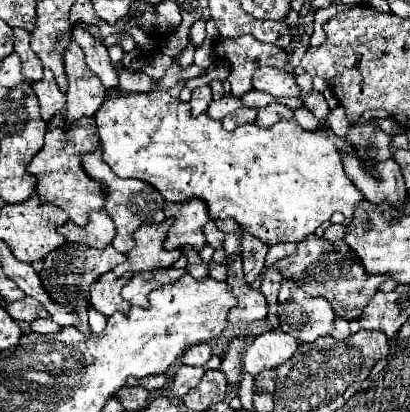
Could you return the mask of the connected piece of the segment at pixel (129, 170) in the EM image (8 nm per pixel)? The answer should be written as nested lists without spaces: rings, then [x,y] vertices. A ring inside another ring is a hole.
[[[150,91],[150,93],[134,93],[134,95],[120,95],[120,97],[110,97],[104,101],[104,105],[98,109],[96,113],[96,123],[98,123],[98,133],[100,133],[100,143],[102,143],[102,149],[104,149],[104,161],[110,165],[110,169],[120,175],[120,177],[134,177],[134,179],[142,179],[150,185],[154,185],[166,201],[172,201],[172,203],[182,203],[182,201],[188,201],[188,199],[202,199],[208,207],[208,215],[212,221],[216,219],[232,219],[236,221],[236,225],[244,227],[244,231],[248,233],[254,233],[256,239],[260,239],[262,243],[266,245],[276,245],[276,243],[300,243],[304,241],[308,235],[312,235],[324,221],[330,221],[330,217],[338,211],[342,213],[348,221],[352,221],[352,211],[354,207],[364,201],[364,195],[360,193],[360,189],[352,183],[352,179],[346,177],[344,173],[344,165],[342,165],[342,153],[346,155],[358,155],[354,145],[342,137],[336,137],[334,131],[326,125],[326,127],[318,127],[314,131],[304,131],[298,121],[290,119],[290,121],[280,121],[268,129],[264,127],[258,127],[254,123],[246,123],[242,127],[238,127],[236,131],[226,131],[222,127],[220,121],[214,121],[210,119],[206,113],[198,115],[198,117],[192,117],[190,115],[190,105],[188,103],[182,103],[180,99],[174,99],[170,97],[166,91]]]

